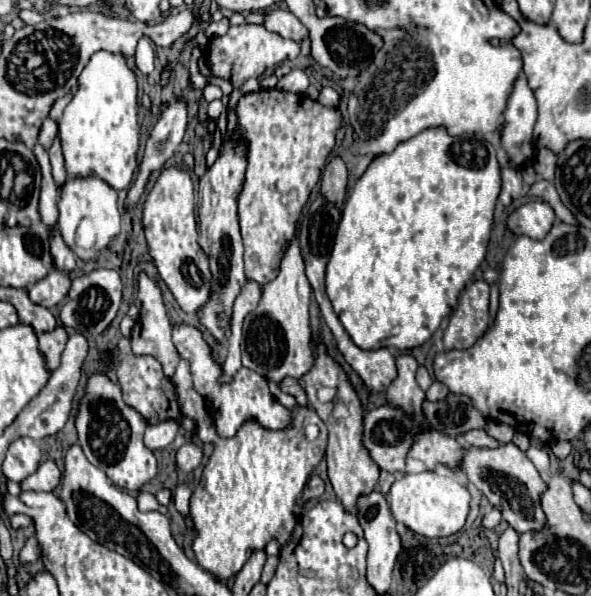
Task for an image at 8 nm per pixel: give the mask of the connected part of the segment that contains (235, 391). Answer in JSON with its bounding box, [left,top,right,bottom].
[173,323,291,437]

